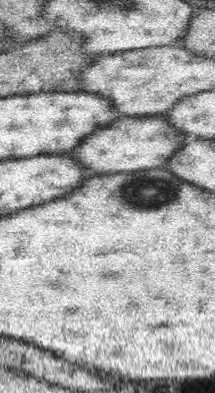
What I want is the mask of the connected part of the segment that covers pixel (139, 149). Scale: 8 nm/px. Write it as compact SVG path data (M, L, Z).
M167 115L127 116L113 121L107 129L93 133L83 141L81 147L75 147L67 156L77 158L83 166L92 169L95 174L135 172L139 170L164 167L188 142L187 132L179 130L169 122Z

